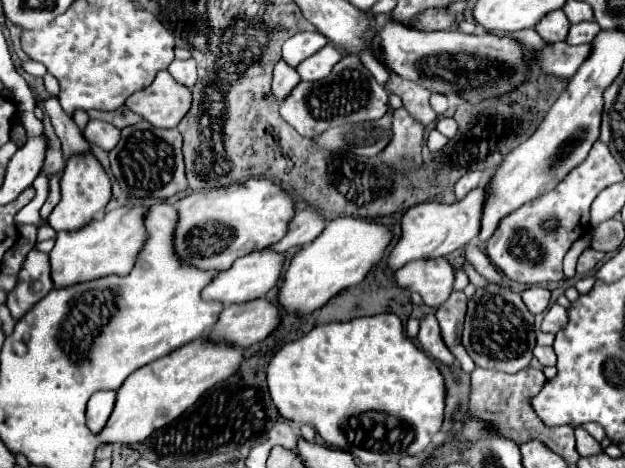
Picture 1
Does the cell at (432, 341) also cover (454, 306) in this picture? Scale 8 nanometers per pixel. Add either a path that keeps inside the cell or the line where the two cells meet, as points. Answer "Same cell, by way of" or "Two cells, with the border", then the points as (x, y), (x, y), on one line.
Two cells, with the border (435, 313), (442, 338), (448, 350), (456, 357), (456, 362)

